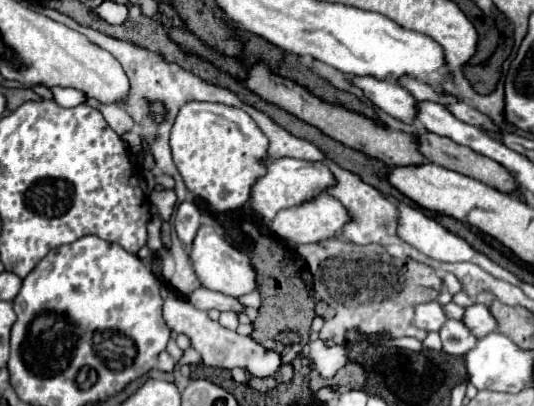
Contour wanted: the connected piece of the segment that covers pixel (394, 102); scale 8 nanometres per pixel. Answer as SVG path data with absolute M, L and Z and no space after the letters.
M355 77L353 83L363 89L363 93L373 101L375 107L383 109L391 117L413 123L417 117L417 101L413 95L399 83L387 83L373 77Z

